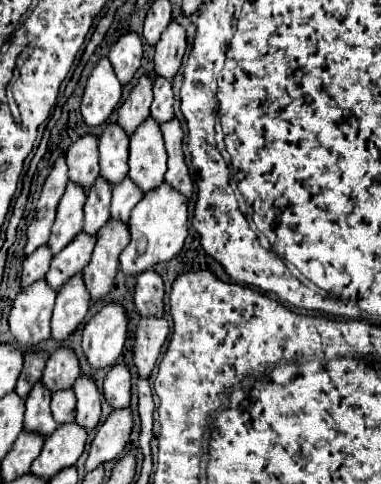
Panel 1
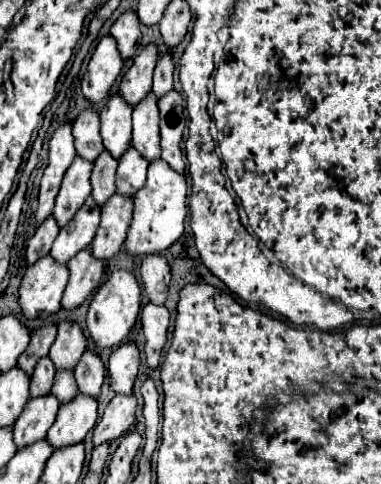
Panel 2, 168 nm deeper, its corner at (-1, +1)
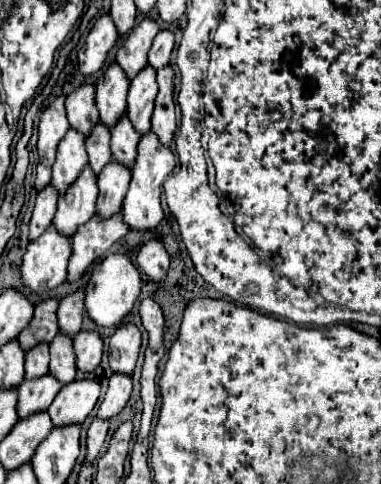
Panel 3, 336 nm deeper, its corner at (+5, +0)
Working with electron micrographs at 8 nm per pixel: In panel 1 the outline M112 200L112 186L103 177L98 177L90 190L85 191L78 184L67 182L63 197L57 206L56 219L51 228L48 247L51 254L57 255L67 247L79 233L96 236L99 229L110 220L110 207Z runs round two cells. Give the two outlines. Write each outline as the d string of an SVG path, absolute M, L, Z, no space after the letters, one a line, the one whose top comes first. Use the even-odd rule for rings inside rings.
M100 176L90 190L86 191L86 195L82 233L96 236L99 229L110 220L112 186Z
M68 181L63 197L57 206L56 219L48 242L53 256L67 247L79 233L82 233L86 200L87 195L83 187Z

